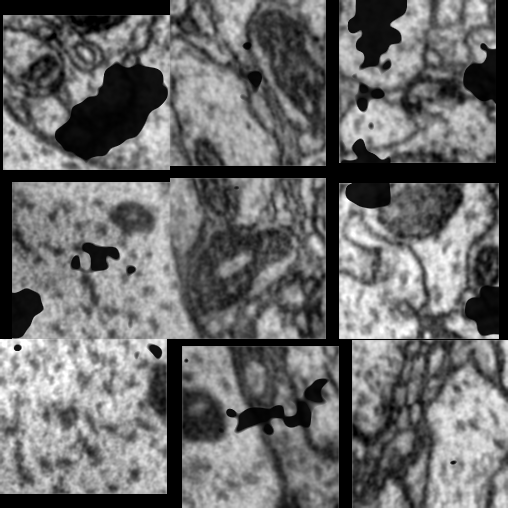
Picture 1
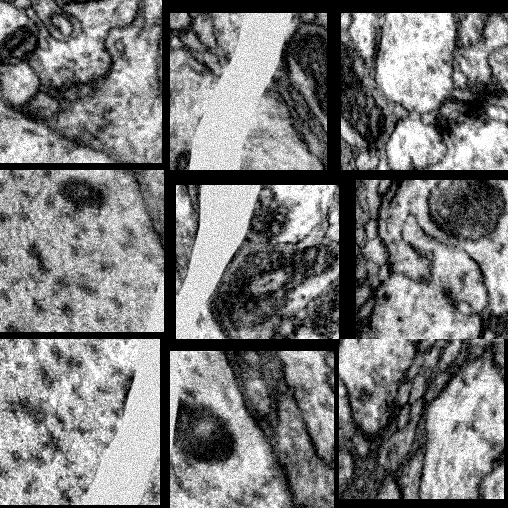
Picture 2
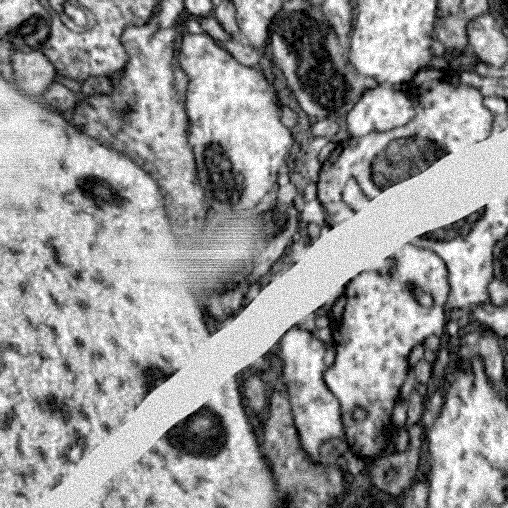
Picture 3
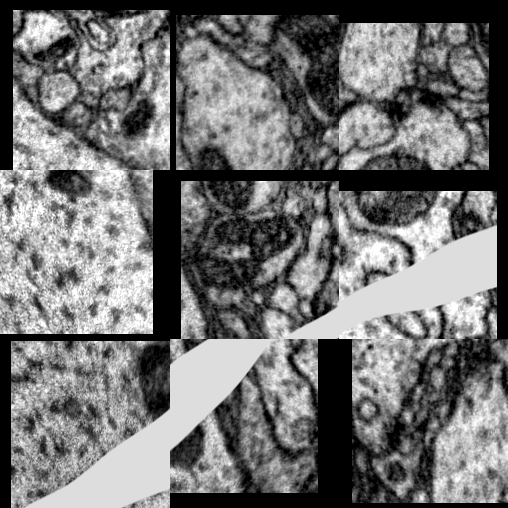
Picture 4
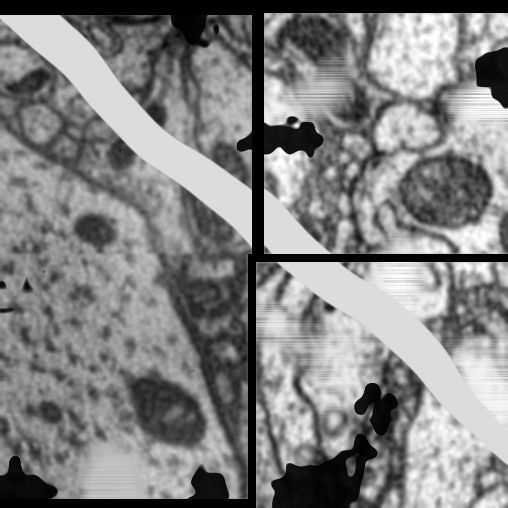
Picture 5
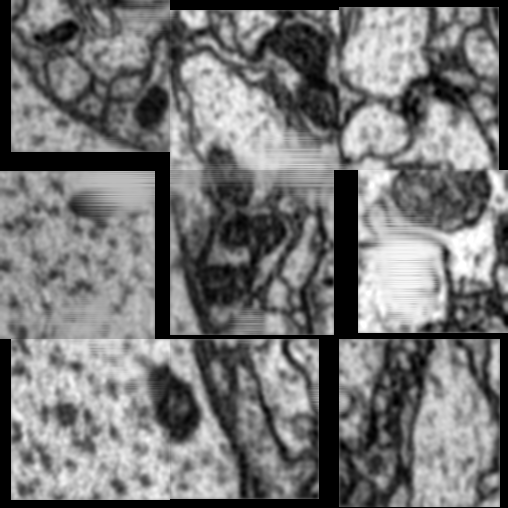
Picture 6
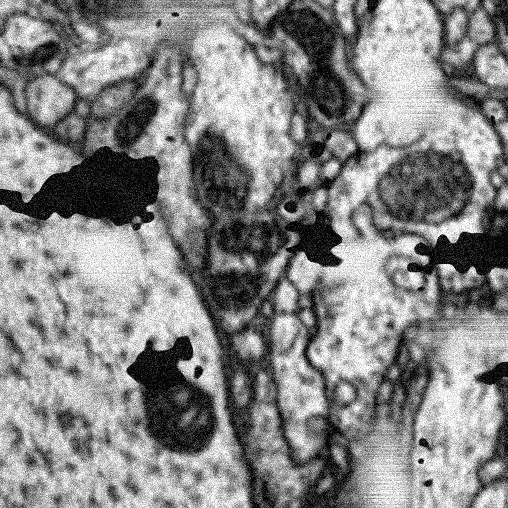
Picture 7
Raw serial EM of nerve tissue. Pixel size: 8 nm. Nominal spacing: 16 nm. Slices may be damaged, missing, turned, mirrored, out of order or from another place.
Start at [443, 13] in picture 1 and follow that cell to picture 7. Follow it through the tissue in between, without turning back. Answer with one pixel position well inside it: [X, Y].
[456, 26]

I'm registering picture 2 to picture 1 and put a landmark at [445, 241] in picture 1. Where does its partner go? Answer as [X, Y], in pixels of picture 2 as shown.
[498, 243]

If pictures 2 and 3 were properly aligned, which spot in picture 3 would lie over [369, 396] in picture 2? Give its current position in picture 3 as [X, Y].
[363, 414]

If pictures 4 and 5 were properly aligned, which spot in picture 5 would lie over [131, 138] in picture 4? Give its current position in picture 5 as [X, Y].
[119, 167]

